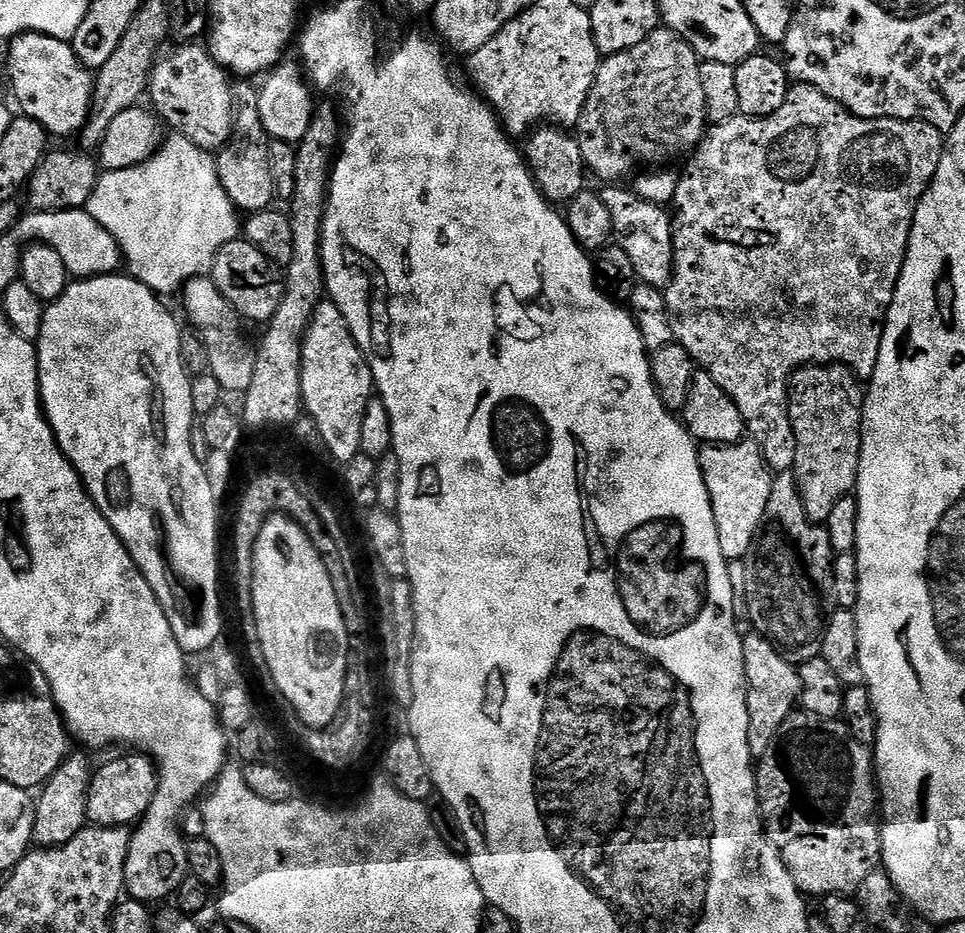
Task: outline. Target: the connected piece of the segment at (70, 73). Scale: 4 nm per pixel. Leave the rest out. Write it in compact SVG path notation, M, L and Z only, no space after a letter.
M24 32L11 37L9 44L8 80L20 103L19 111L34 118L53 137L75 137L92 108L93 73L77 58L69 41L41 32Z

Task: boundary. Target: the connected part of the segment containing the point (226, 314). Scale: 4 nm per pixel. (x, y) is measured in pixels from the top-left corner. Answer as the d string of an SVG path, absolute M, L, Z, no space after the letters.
M195 276L182 289L184 308L188 316L197 324L195 327L203 333L202 339L208 349L208 366L210 373L221 384L223 391L243 394L250 386L250 378L254 378L254 362L256 357L253 349L248 349L244 336L240 333L241 317L228 299L218 290L218 286L208 276Z

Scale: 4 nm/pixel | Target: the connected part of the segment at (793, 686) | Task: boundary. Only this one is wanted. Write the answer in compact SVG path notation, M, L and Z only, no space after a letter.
M759 634L745 635L744 642L744 673L748 683L748 741L750 754L754 758L766 754L770 750L770 742L778 734L782 722L797 707L800 698L800 673L797 665L790 663L782 654L778 654L775 644L765 640Z

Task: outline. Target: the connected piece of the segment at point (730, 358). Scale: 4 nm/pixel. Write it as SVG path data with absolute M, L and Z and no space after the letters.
M793 83L786 94L786 102L782 102L782 106L778 106L778 110L774 110L774 114L769 116L741 116L737 115L721 124L711 125L704 133L704 139L696 145L691 153L690 159L687 161L688 173L681 175L676 181L676 198L674 201L674 219L672 221L672 249L674 250L674 262L672 263L672 280L667 288L663 289L666 310L669 314L670 326L673 327L673 338L675 343L683 346L690 354L690 358L696 361L697 365L703 371L710 374L710 378L714 378L714 382L718 382L718 386L722 386L722 390L726 390L726 394L730 394L730 398L734 402L734 406L738 406L739 412L744 419L744 426L747 435L750 437L751 443L757 444L760 453L764 456L764 461L768 463L769 469L773 473L792 472L794 466L794 458L796 457L796 439L794 438L794 430L790 422L790 414L788 413L788 386L792 382L792 376L800 368L806 367L808 364L845 364L847 368L851 368L861 381L867 382L871 380L874 370L878 366L878 350L882 346L882 334L884 333L884 319L888 317L888 307L892 304L894 298L894 290L898 286L898 278L902 274L902 266L904 259L908 253L908 243L910 242L910 234L912 233L912 223L914 222L914 214L920 205L920 199L926 194L926 190L931 186L932 179L936 176L936 171L940 165L940 159L944 156L946 147L945 133L939 132L934 126L930 126L925 120L863 120L861 116L855 116L853 112L847 112L841 104L834 102L826 94L822 94L814 86L809 84Z

